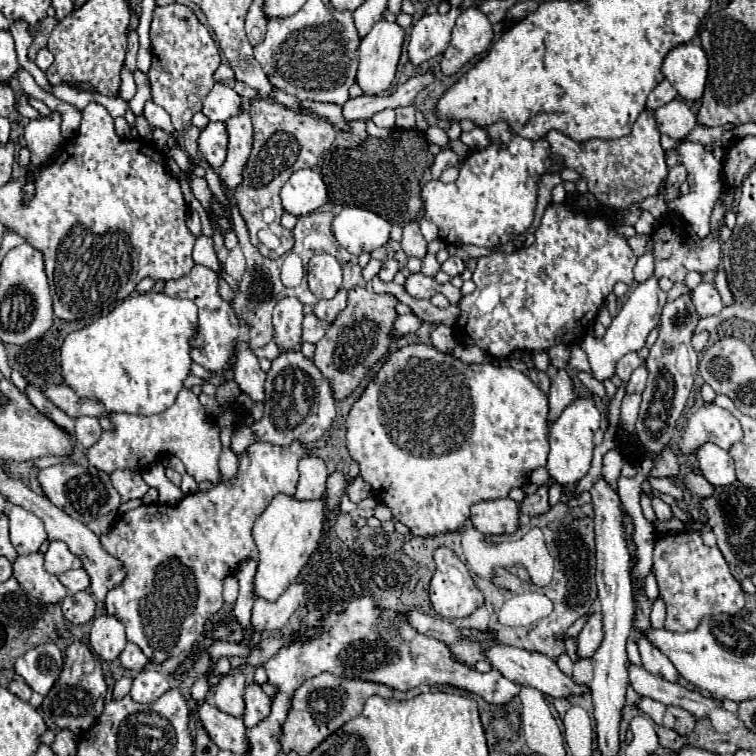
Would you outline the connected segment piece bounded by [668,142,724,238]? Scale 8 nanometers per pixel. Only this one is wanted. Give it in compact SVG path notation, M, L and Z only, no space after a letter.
M680 142L678 144L678 154L682 156L682 164L688 170L690 192L686 196L680 196L680 198L668 202L668 214L676 214L686 224L690 224L700 238L706 238L710 234L710 216L712 216L714 204L716 204L718 194L720 194L720 190L724 186L722 164L714 158L714 154L706 152L704 146L696 144L696 142Z

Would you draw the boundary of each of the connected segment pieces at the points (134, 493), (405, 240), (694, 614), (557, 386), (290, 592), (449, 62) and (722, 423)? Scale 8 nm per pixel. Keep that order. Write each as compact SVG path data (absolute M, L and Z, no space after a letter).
M116 470L110 474L114 488L122 496L122 504L134 498L144 498L144 482L136 474L128 474L128 470Z
M408 222L404 226L404 236L402 236L402 248L406 252L406 256L416 256L416 258L424 258L426 254L426 246L428 242L424 240L418 222Z
M696 530L658 534L654 542L654 566L660 598L666 602L666 628L674 632L694 630L708 614L738 614L744 608L744 592L732 578L722 552L706 546Z
M558 370L556 378L552 380L550 394L548 394L548 400L550 400L548 418L556 420L576 398L578 398L578 394L576 394L576 388L574 388L570 374L566 370Z
M304 572L298 576L298 580L276 600L276 602L266 602L258 598L252 608L252 626L256 630L278 630L282 628L298 604L304 598Z
M478 6L464 10L454 24L452 40L442 54L440 72L444 76L454 76L466 62L486 52L492 44L492 38L494 30L486 14Z
M708 404L688 418L688 426L678 442L678 448L684 456L690 456L696 454L698 448L706 442L728 450L738 440L742 440L740 422L728 410Z

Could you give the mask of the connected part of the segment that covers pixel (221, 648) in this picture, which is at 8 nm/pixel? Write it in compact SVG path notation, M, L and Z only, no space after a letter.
M246 640L244 644L228 644L228 642L214 642L206 648L208 656L210 656L210 664L214 664L218 658L222 656L246 656L250 650L252 642Z

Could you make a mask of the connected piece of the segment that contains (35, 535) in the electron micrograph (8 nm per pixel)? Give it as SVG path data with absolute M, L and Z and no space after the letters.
M8 506L8 522L10 522L10 542L18 554L38 552L42 542L46 540L44 524L30 510L20 506Z

